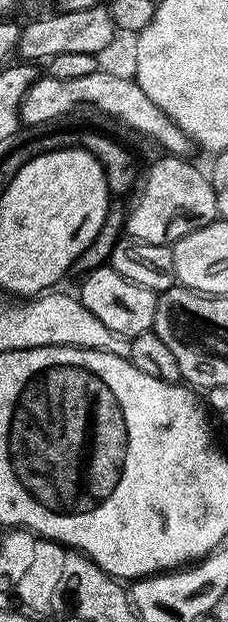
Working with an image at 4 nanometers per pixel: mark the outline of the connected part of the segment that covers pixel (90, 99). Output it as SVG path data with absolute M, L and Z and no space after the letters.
M98 69L94 73L86 73L86 77L74 77L71 81L58 81L58 77L50 77L45 74L43 77L37 77L34 85L30 85L30 89L26 89L26 97L22 97L20 102L20 121L25 128L40 127L43 123L48 123L51 119L60 119L63 115L68 115L71 111L76 111L85 103L85 108L93 111L101 111L108 113L111 117L116 117L124 122L125 128L137 131L140 135L149 135L154 142L160 147L165 147L167 154L172 157L188 157L194 150L194 142L186 132L178 127L169 116L166 115L158 107L154 105L150 98L146 97L142 89L136 84L135 78L123 79L118 77L111 70L104 71Z

